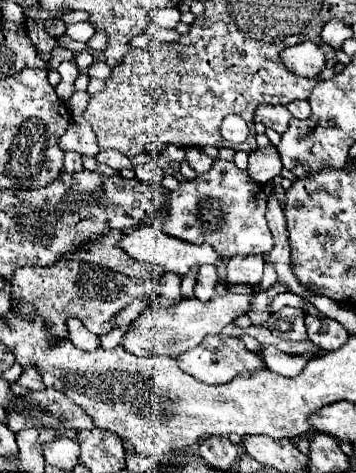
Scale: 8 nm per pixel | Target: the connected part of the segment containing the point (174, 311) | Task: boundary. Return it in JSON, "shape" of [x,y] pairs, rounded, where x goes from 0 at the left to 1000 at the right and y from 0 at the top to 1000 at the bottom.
{"shape":[[[635,622],[635,626],[596,626],[584,638],[562,638],[556,630],[522,630],[494,638],[478,651],[427,651],[410,655],[399,668],[365,685],[354,698],[337,732],[382,753],[421,748],[466,748],[466,753],[500,753],[500,744],[517,744],[528,736],[556,732],[573,710],[612,706],[629,689],[657,681],[657,672],[691,664],[702,655],[702,630],[680,622]]]}

